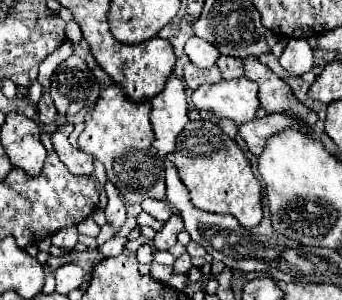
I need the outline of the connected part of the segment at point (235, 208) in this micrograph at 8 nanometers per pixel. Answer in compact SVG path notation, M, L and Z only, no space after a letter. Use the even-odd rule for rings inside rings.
M208 120L188 122L176 142L176 152L168 156L176 166L180 180L190 192L190 200L204 212L232 214L240 226L254 228L262 220L260 182L254 178L250 162L246 160L240 146L230 140L218 126Z

